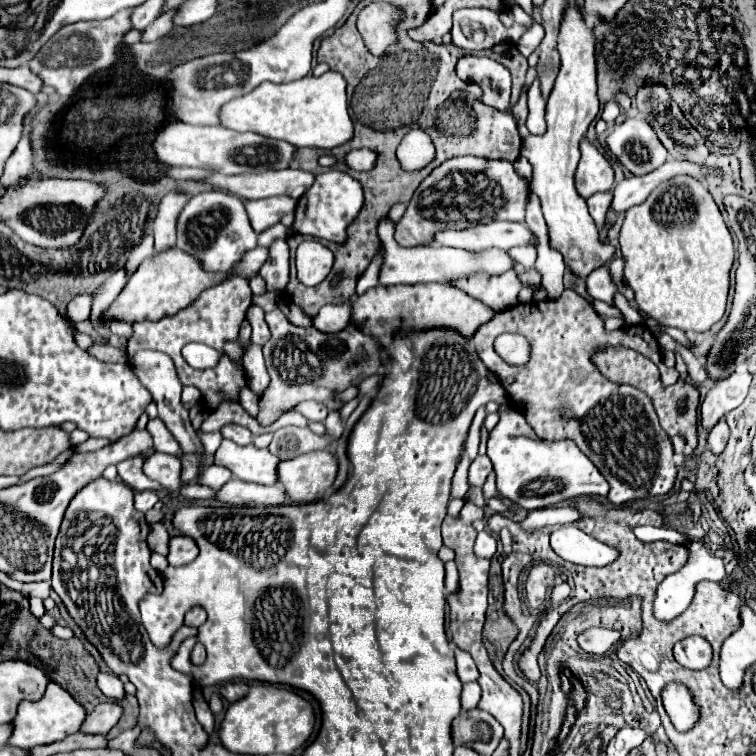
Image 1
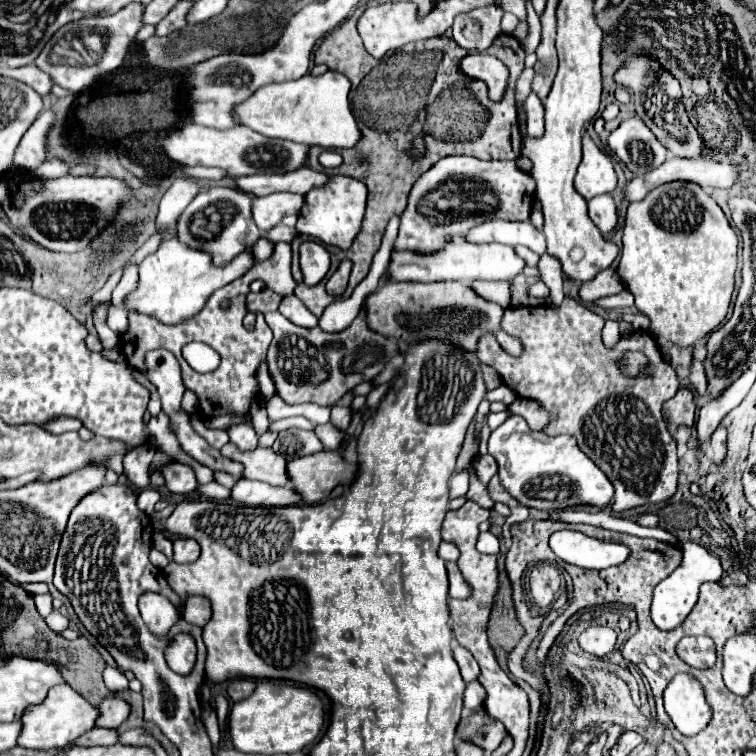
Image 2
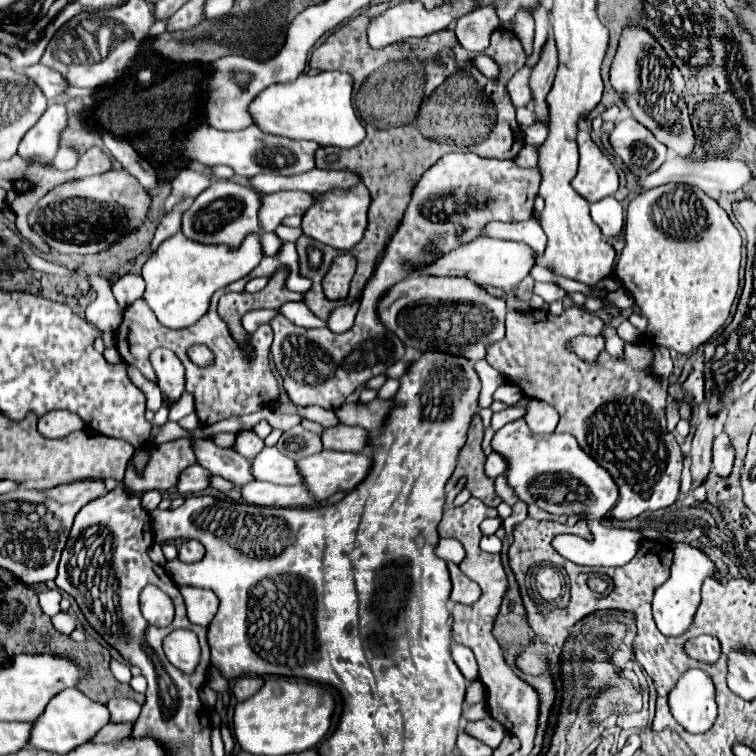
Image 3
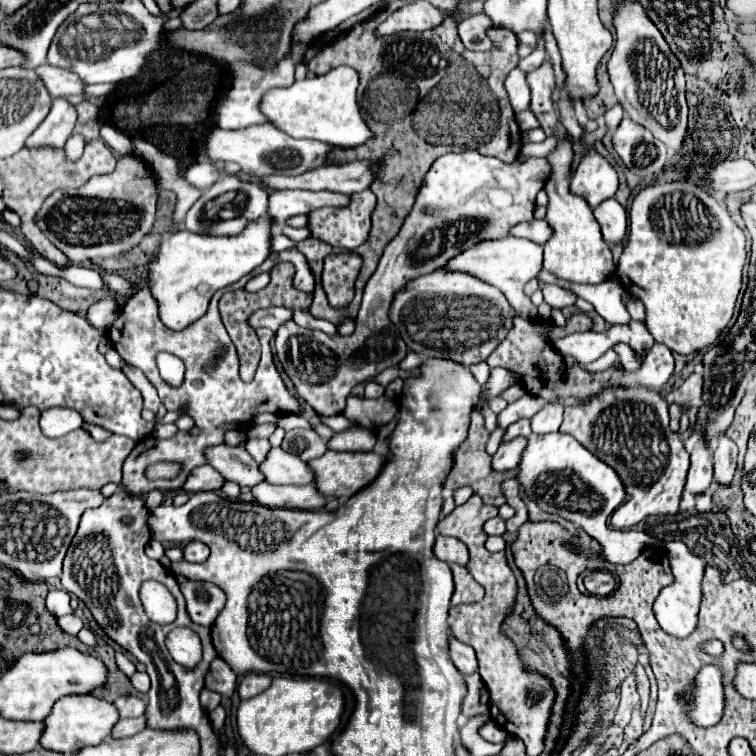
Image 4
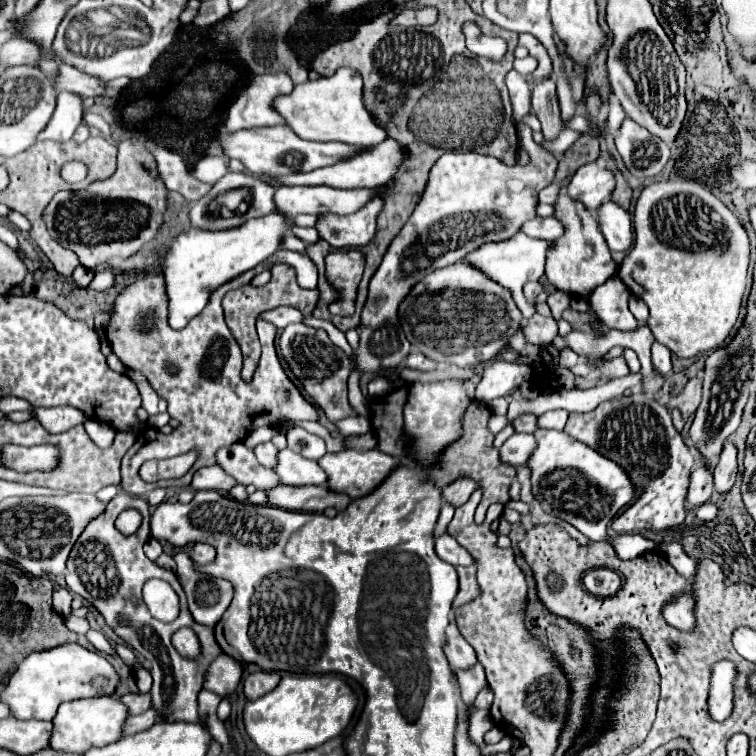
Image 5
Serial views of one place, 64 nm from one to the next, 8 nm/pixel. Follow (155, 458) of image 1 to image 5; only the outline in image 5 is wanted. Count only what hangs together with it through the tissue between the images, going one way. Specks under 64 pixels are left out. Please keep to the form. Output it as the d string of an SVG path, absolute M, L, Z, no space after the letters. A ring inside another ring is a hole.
M206 466L194 472L192 484L194 490L216 490L220 494L228 494L232 486L236 486L236 480L228 476L220 466Z

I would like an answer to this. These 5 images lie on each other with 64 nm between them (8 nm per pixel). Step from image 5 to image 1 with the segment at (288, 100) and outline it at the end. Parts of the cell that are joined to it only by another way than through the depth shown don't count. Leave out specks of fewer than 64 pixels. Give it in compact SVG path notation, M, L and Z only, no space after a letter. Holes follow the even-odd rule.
M326 72L320 78L308 74L290 84L264 82L252 92L226 102L218 114L220 124L236 132L256 132L272 140L284 140L296 148L334 148L352 138L354 126L348 114L346 82L338 72Z

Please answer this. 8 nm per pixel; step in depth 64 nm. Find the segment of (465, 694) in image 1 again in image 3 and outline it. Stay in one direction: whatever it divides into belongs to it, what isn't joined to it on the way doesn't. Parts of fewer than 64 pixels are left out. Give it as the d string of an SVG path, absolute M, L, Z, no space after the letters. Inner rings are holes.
M480 680L472 682L466 690L466 704L478 704L478 702L486 702L486 688L484 684L480 684Z

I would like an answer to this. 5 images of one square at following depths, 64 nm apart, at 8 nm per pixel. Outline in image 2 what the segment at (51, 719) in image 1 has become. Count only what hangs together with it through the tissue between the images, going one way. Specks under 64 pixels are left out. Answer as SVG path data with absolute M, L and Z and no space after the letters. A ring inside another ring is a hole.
M68 684L50 688L46 700L38 706L28 706L20 718L22 732L18 736L18 746L38 748L38 750L62 750L68 742L76 740L84 732L94 728L96 708L88 704L80 694L76 694Z

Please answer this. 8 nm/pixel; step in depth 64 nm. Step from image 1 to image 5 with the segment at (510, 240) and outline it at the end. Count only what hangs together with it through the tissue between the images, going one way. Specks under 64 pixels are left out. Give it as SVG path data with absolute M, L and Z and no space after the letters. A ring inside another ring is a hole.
M534 218L530 222L526 222L522 226L522 230L526 236L538 238L538 240L556 240L558 236L562 236L562 224L556 218Z

